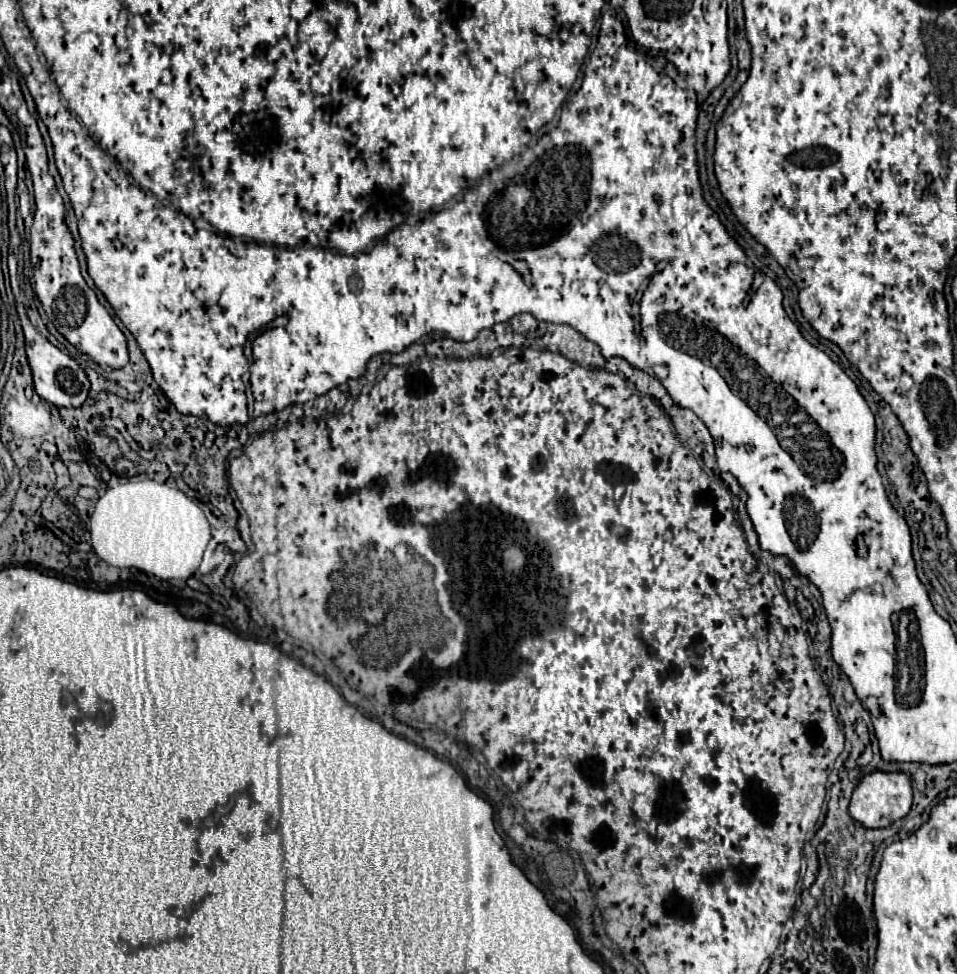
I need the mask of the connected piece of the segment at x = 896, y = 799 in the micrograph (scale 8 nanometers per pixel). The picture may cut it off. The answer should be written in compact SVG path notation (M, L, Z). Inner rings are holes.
M871 771L865 773L851 797L849 803L849 813L851 817L855 817L855 821L859 821L863 827L871 827L871 829L879 829L879 827L889 827L895 821L903 819L909 809L911 809L911 801L913 801L913 791L911 791L911 775L897 771L897 773L887 773L887 771Z

